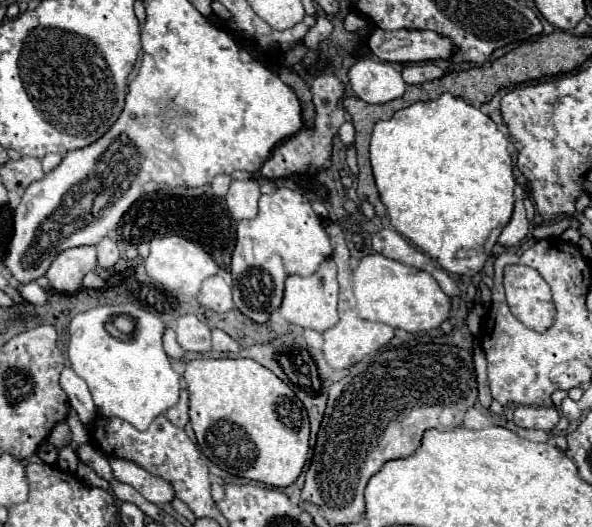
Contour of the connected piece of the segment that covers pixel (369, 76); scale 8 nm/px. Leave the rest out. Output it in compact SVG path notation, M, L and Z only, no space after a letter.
M359 60L349 70L349 82L355 96L369 104L385 104L401 98L407 88L401 72L381 60Z

